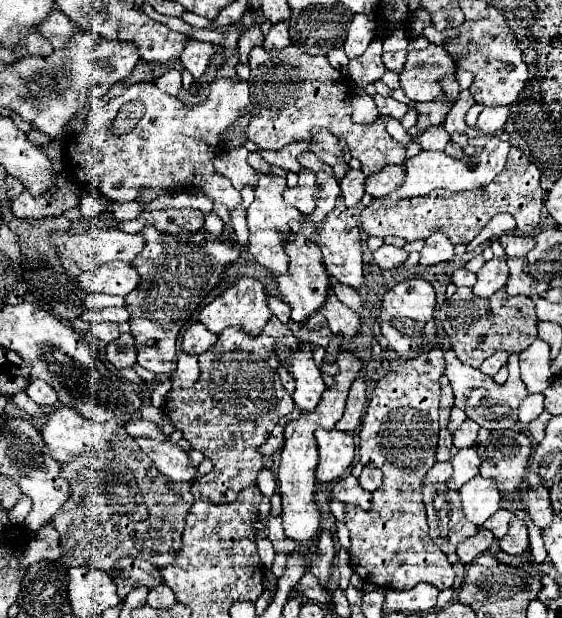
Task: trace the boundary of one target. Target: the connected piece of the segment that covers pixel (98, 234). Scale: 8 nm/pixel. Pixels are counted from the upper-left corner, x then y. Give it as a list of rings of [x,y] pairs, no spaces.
[[[97,227],[87,233],[53,233],[51,239],[57,253],[73,259],[81,269],[87,269],[87,263],[131,263],[145,247],[145,237],[141,233],[129,235],[119,229]]]

